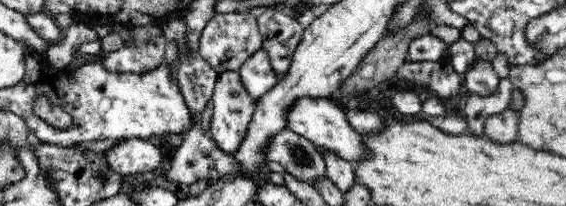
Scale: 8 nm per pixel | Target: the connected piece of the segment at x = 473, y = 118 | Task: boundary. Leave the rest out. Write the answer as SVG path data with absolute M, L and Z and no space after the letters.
M500 78L498 91L494 95L481 97L472 93L466 101L464 108L465 119L468 123L468 133L472 135L482 135L484 132L484 123L492 115L497 115L506 111L512 102L512 93L515 87L510 78Z

